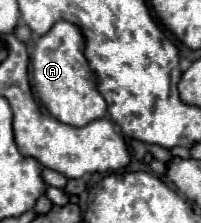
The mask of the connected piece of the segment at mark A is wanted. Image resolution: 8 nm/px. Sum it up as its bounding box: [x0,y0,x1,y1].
[29,20,107,128]

